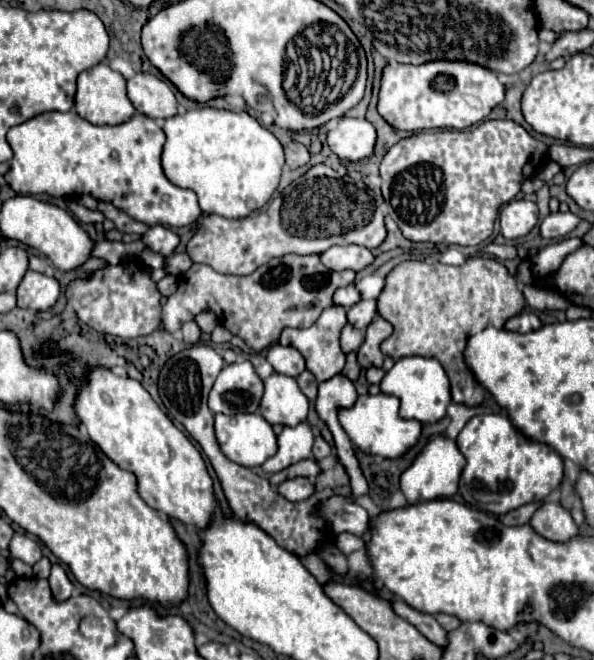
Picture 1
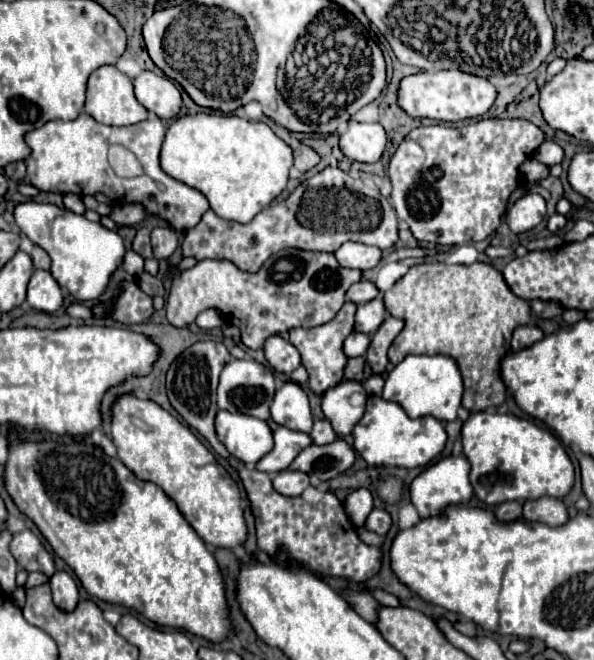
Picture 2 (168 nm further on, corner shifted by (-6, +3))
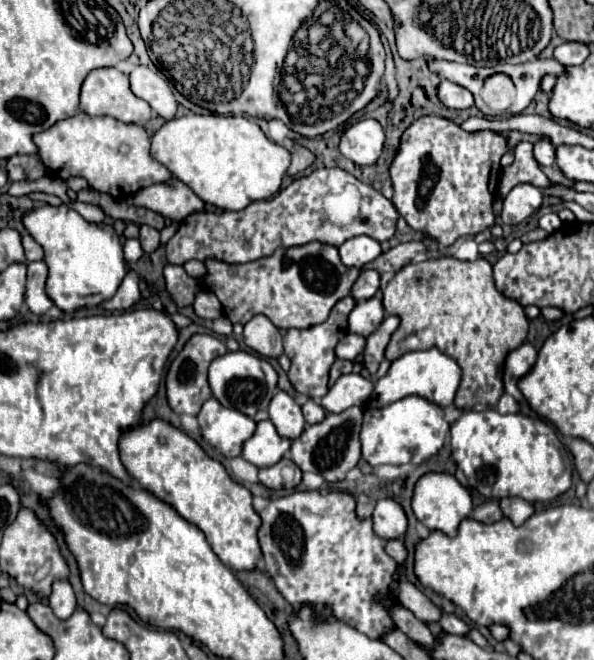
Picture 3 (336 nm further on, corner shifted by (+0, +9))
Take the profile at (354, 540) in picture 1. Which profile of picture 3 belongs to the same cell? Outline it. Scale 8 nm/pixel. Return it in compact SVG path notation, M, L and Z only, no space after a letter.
M388 541L388 545L386 545L386 553L398 563L398 567L404 567L406 557L408 557L408 551L406 551L406 547L404 547L402 541Z

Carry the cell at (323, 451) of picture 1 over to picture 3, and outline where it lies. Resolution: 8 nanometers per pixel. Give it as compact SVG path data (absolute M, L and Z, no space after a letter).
M308 399L304 405L302 405L302 413L304 413L304 419L306 419L306 423L318 423L318 421L322 421L324 417L326 417L326 411L324 411L324 407L318 403L318 401L314 401L314 399Z

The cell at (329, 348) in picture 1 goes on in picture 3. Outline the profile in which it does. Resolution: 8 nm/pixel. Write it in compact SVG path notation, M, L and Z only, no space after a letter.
M346 297L334 305L330 317L324 323L308 327L308 329L288 329L284 337L284 353L290 357L290 363L292 363L288 369L288 379L298 393L304 393L306 397L312 397L312 399L320 399L322 395L326 395L328 373L336 359L334 347L346 335L348 315L354 309L354 305L356 301L352 297Z

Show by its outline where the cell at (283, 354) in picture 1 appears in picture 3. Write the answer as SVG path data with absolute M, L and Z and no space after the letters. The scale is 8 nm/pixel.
M256 315L244 325L244 343L262 357L282 355L282 335L264 315Z

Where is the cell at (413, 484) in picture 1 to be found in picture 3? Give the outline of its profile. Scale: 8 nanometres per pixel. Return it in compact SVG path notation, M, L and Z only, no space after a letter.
M426 473L414 489L412 509L414 509L416 519L422 525L426 525L430 531L442 531L444 535L454 537L460 521L468 519L472 513L472 499L470 499L468 489L464 485L460 485L456 477L452 477L448 473Z

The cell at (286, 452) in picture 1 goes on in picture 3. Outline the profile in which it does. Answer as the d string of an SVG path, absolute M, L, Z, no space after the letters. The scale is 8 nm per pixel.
M260 421L254 435L242 445L242 457L256 467L270 467L278 463L290 449L290 439L276 433L272 421Z

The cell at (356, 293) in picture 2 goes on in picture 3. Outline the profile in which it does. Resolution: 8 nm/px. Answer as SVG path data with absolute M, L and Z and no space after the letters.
M372 269L362 271L360 277L358 277L358 281L356 281L354 287L352 287L352 297L354 297L356 301L370 299L370 297L376 295L378 287L380 287L380 273L378 273L378 271L372 271Z

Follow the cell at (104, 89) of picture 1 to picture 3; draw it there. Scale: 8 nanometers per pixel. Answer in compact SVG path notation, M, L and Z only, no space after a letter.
M116 67L94 69L88 73L88 77L82 83L80 109L88 115L110 115L122 123L134 123L134 125L146 125L152 117L150 105L132 93L128 85L128 77L120 73Z

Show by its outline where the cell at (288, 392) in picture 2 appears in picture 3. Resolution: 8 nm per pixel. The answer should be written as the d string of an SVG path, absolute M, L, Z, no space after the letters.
M278 391L272 397L270 407L268 407L268 415L270 415L270 421L274 423L278 435L282 435L290 441L298 439L298 435L302 435L302 431L306 427L300 405L284 391Z

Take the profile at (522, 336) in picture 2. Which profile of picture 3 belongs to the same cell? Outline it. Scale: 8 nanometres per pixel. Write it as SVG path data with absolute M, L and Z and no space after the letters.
M530 343L520 345L506 357L504 365L504 387L518 403L524 403L524 395L518 389L518 381L534 367L536 363L536 349Z

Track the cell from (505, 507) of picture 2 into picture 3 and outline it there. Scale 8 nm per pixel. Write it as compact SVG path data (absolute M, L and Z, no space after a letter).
M488 501L488 503L482 503L474 509L472 513L474 519L478 519L480 523L496 523L498 519L502 519L502 511L498 507L496 501Z

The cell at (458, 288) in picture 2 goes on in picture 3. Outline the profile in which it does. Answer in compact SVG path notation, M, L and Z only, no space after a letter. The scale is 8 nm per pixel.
M440 257L440 259L428 259L424 263L410 263L390 279L390 283L382 293L384 293L382 301L386 315L400 317L400 327L392 335L386 347L388 361L394 361L410 351L436 347L444 355L450 355L462 369L462 383L456 391L456 401L454 401L458 409L468 411L474 409L476 405L494 407L498 403L498 399L504 393L502 363L506 361L506 355L510 351L518 349L526 341L528 319L520 303L504 297L494 287L492 265L486 259L478 257L476 261L460 261L454 257Z

